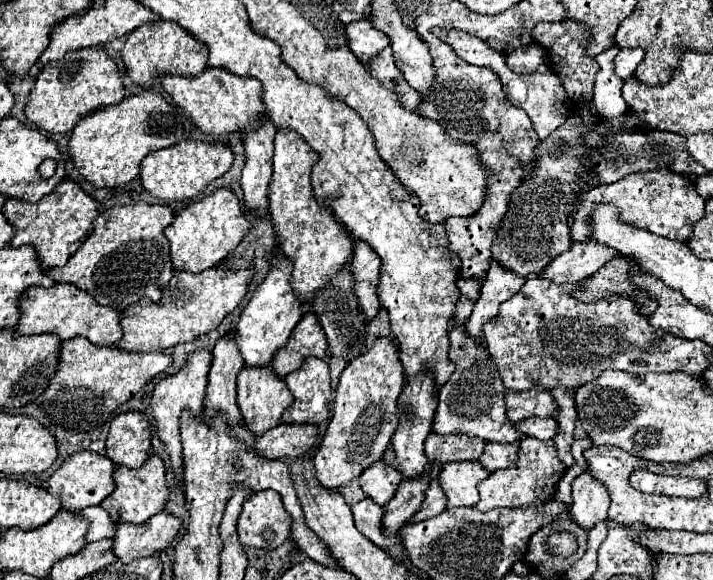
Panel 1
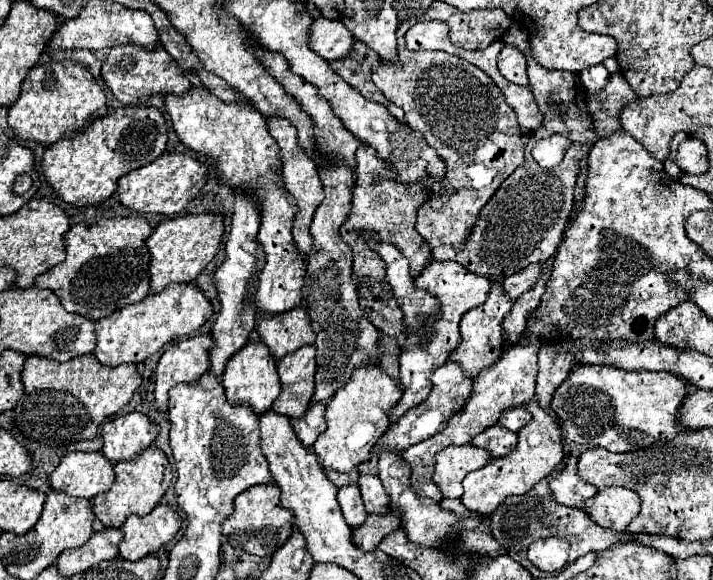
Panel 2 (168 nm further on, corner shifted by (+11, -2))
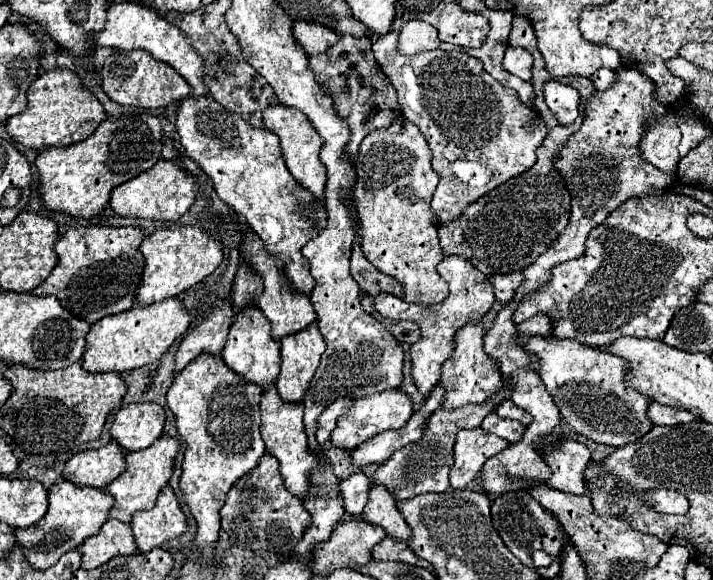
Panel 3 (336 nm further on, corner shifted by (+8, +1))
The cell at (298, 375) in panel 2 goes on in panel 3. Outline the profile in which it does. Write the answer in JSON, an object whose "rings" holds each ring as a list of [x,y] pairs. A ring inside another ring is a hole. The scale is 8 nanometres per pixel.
{"rings":[[[317,322],[303,328],[295,336],[281,338],[281,374],[277,376],[277,390],[285,402],[301,402],[307,386],[319,366],[325,342],[319,334]]]}

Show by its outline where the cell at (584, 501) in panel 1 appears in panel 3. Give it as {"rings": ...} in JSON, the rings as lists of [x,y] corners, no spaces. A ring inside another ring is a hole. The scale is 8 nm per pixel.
{"rings":[[[563,437],[540,452],[551,468],[551,478],[547,480],[551,488],[569,494],[585,494],[583,470],[591,460],[591,450],[583,442]]]}

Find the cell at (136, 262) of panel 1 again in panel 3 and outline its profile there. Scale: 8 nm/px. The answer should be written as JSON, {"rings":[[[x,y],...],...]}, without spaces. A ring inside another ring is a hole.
{"rings":[[[75,226],[55,242],[59,262],[51,276],[41,286],[37,286],[33,294],[55,296],[75,318],[89,324],[95,324],[109,314],[125,312],[135,304],[135,290],[139,288],[145,268],[145,258],[139,252],[141,242],[143,232],[133,226]]]}

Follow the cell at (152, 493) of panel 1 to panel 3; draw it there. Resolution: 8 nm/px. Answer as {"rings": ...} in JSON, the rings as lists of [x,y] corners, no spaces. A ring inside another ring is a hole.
{"rings":[[[161,436],[149,448],[143,448],[137,452],[127,452],[127,470],[107,486],[107,492],[115,498],[115,504],[109,512],[109,516],[123,520],[123,522],[131,522],[135,512],[153,508],[159,490],[169,482],[169,478],[173,474],[179,448],[181,448],[179,440],[175,440],[171,436]]]}

